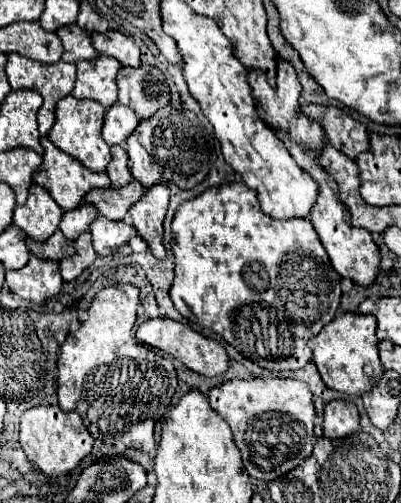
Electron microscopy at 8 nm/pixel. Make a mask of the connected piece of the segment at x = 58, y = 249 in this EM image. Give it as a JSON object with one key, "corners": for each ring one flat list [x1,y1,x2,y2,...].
{"corners":[[59,230,47,242,35,242,35,240,27,238,27,248,29,248,31,254,35,254,43,260,57,260,57,262,75,254,73,242,63,238,63,234]]}

